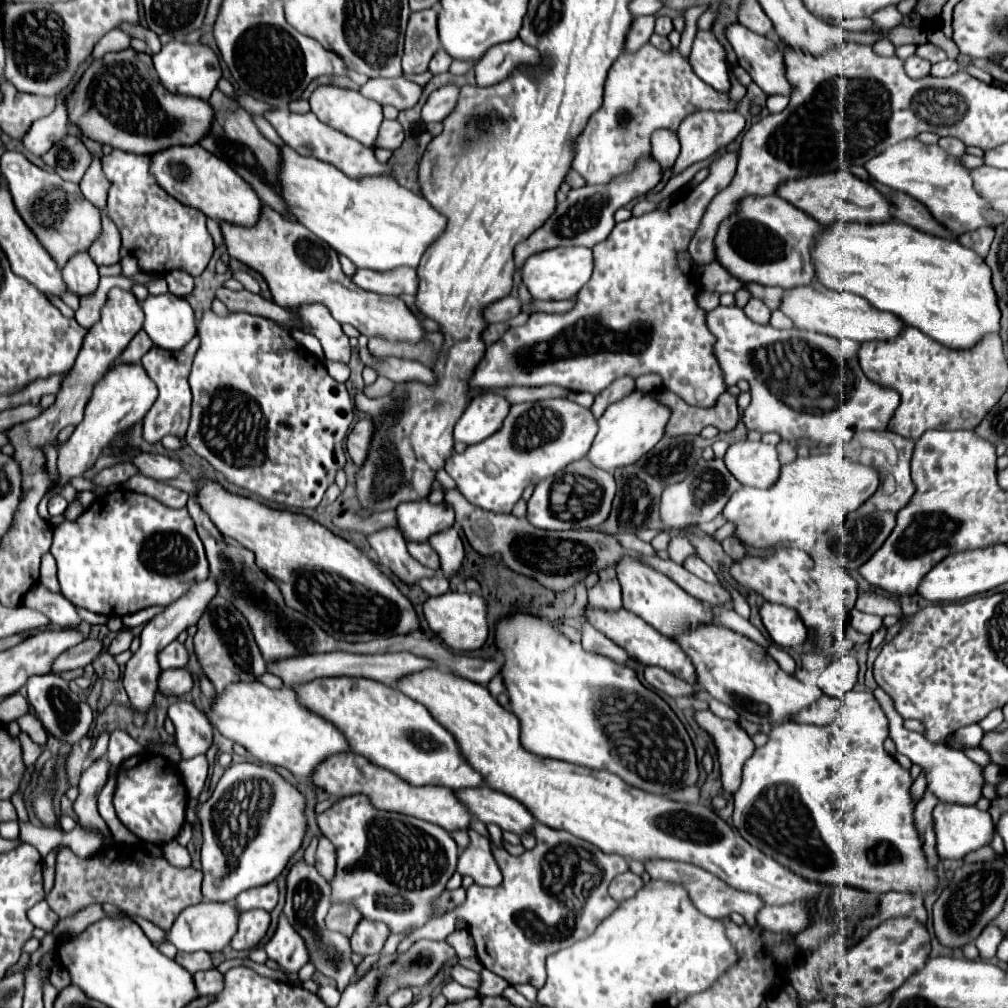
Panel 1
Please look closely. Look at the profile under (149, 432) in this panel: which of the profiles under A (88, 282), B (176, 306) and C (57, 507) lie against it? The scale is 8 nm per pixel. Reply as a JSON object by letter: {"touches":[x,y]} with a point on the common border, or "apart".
{"A":"apart","B":{"touches":[175,349]},"C":"apart"}

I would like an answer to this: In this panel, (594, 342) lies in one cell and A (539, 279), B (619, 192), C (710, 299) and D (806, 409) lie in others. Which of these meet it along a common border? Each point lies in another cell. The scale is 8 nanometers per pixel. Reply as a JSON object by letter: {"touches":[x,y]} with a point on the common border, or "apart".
{"A":{"touches":[592,273]},"B":{"touches":[606,237]},"C":{"touches":[699,304]},"D":{"touches":[713,351]}}

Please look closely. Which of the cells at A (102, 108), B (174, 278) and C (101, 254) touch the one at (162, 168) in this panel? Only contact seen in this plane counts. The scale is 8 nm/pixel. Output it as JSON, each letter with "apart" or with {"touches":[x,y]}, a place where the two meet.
{"A":{"touches":[176,146]},"B":"apart","C":"apart"}

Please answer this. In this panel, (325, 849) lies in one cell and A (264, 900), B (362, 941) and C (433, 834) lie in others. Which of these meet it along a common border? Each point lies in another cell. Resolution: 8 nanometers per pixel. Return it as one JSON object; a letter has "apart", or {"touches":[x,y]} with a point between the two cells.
{"A":"apart","B":"apart","C":{"touches":[334,854]}}

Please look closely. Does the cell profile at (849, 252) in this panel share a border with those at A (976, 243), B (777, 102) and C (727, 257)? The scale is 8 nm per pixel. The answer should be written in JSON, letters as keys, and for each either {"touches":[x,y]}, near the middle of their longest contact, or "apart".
{"A":{"touches":[970,248]},"B":"apart","C":{"touches":[812,255]}}

